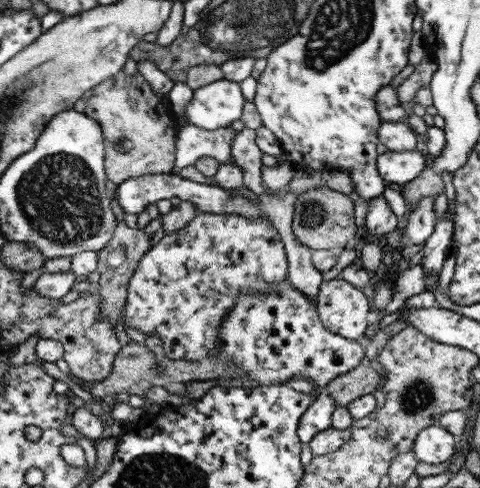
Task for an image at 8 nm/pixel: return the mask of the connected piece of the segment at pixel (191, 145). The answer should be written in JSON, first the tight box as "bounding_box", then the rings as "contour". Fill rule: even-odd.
{"bounding_box":[174,124,238,174],"contour":[[[186,124],[177,137],[178,162],[174,174],[194,166],[205,156],[218,158],[222,163],[232,161],[236,136],[238,133],[235,134],[231,126],[212,131],[196,124]]]}

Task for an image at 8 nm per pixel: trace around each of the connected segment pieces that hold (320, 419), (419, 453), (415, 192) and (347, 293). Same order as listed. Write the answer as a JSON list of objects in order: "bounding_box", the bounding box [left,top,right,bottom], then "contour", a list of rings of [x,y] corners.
[{"bounding_box":[299,389,336,443],"contour":[[[323,389],[318,399],[314,399],[304,412],[303,424],[299,430],[300,438],[309,443],[315,434],[332,427],[331,418],[336,407],[334,397]]]},{"bounding_box":[413,424,457,464],"contour":[[[439,424],[423,428],[414,441],[413,451],[420,464],[442,464],[455,453],[457,438]]]},{"bounding_box":[400,167,444,212],"contour":[[[426,167],[414,180],[402,187],[400,194],[405,200],[408,212],[412,212],[412,210],[416,210],[420,198],[424,198],[424,196],[434,197],[436,194],[444,192],[444,190],[444,180],[437,175],[434,169]]]},{"bounding_box":[318,277,370,341],"contour":[[[339,277],[320,285],[318,295],[318,314],[328,329],[355,341],[364,336],[370,302],[361,289]]]}]

